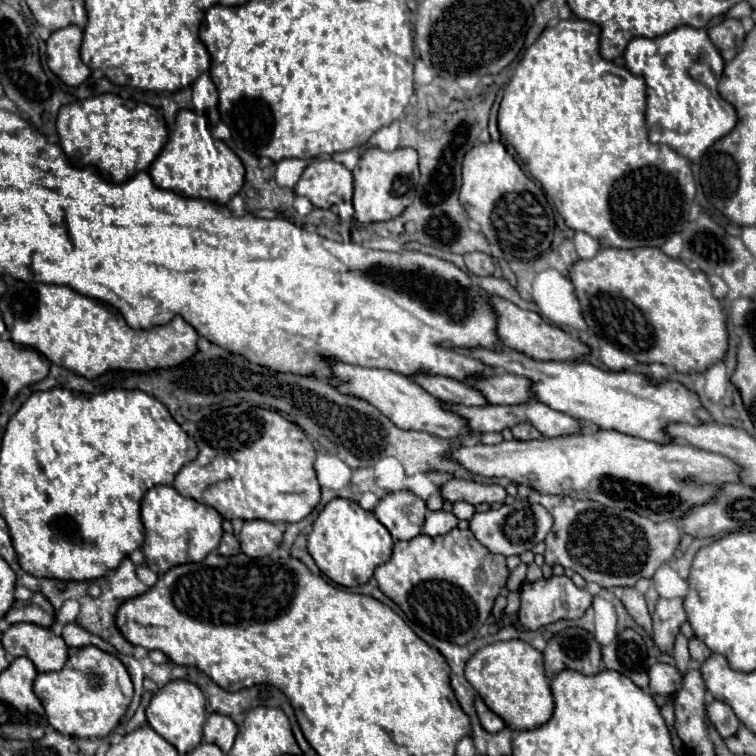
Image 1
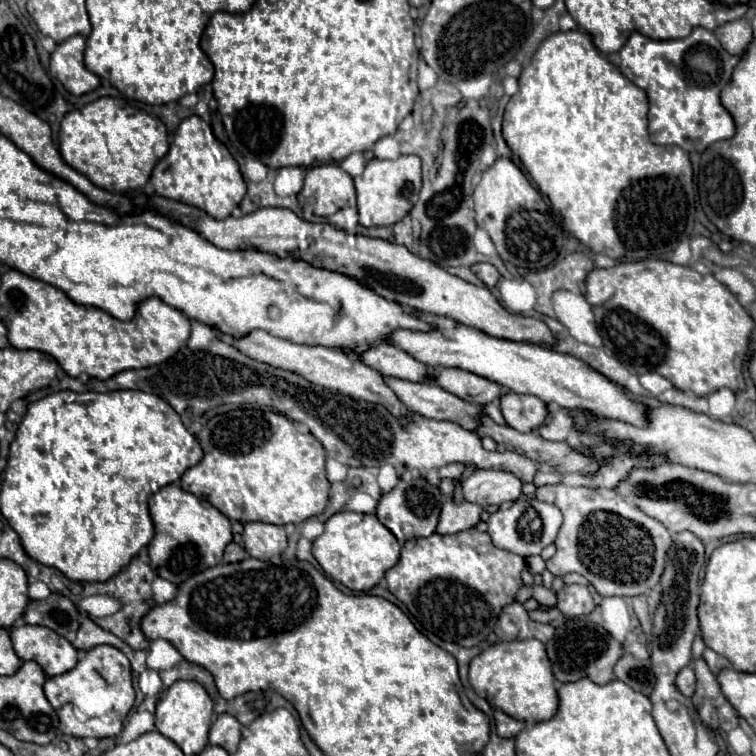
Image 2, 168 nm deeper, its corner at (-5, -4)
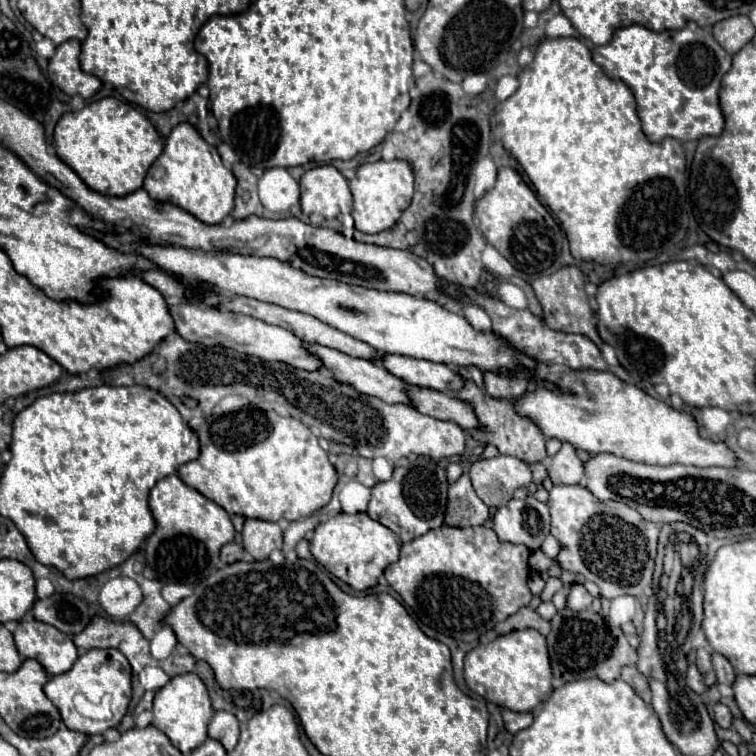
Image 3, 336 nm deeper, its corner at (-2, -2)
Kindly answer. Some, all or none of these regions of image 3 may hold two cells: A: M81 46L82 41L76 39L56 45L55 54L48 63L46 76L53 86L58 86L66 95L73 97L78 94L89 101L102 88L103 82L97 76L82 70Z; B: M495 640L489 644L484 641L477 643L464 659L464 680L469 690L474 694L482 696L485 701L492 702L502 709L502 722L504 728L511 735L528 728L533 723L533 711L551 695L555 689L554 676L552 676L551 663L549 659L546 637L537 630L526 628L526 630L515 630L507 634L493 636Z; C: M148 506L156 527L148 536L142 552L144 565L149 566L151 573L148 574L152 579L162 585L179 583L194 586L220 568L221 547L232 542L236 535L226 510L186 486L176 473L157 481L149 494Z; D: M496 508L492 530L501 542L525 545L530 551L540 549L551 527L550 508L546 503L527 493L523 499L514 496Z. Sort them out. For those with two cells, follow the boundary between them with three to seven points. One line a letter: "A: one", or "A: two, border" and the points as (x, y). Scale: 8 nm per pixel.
A: one
B: two, border (502, 709), (517, 711), (531, 712)
C: one
D: one

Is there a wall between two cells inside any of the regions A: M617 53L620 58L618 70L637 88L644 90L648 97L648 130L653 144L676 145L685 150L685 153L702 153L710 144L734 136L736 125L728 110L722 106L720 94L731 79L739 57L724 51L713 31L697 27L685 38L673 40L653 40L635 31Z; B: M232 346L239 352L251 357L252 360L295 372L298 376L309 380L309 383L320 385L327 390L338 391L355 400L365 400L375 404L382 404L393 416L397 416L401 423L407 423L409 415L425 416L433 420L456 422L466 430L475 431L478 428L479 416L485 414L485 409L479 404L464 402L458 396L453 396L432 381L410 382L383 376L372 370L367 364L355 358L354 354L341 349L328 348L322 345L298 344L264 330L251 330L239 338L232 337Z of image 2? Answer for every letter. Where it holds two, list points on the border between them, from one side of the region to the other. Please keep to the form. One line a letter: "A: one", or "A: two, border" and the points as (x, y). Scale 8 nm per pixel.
A: one
B: two, border (383, 376), (382, 379), (385, 384), (411, 413)

